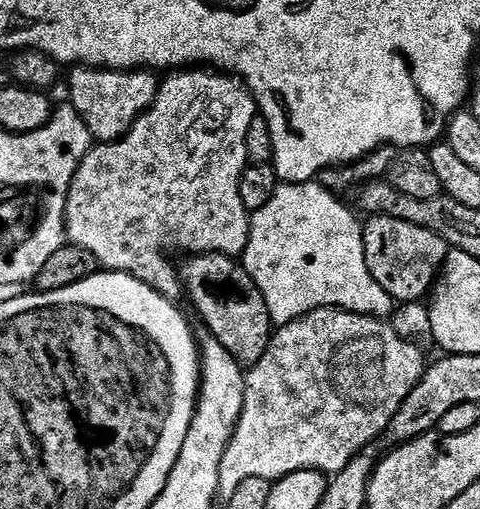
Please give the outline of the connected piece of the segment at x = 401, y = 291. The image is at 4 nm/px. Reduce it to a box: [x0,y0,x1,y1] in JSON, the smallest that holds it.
[364,214,449,304]

